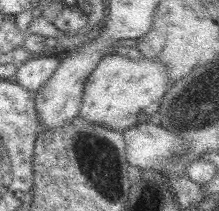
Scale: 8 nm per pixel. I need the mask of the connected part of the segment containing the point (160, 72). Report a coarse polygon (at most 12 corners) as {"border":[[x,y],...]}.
{"border":[[107,54],[77,115],[123,133],[149,123],[168,86],[163,62]]}

